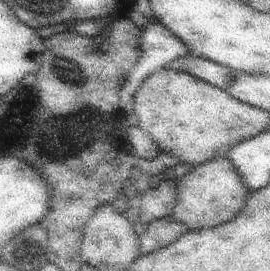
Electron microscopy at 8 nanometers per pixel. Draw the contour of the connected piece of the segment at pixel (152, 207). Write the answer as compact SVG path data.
M175 179L161 181L156 188L149 188L138 200L140 221L148 226L155 220L170 216L175 207Z

